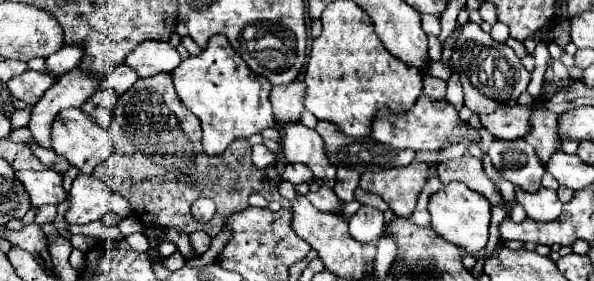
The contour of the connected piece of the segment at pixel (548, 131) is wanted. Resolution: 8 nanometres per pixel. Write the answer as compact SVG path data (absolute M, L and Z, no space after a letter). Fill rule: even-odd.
M536 102L532 122L534 122L534 130L530 130L530 134L524 140L528 144L532 144L542 166L546 166L550 156L560 148L560 144L558 144L560 142L558 120L556 120L556 114L542 110L542 102Z

